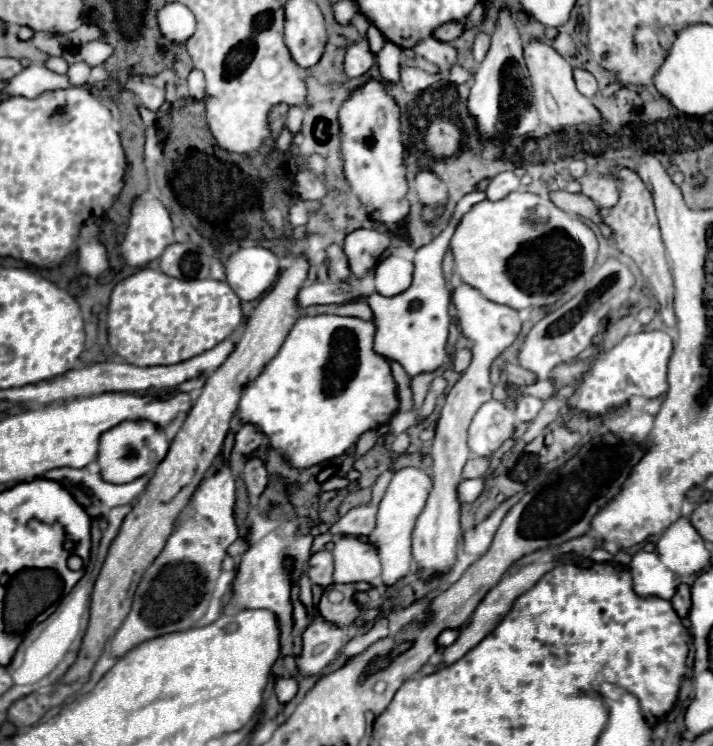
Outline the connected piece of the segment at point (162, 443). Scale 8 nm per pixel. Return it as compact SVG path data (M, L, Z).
M126 420L118 424L118 428L110 428L110 432L102 434L98 442L98 468L110 484L126 484L126 480L136 480L138 476L154 470L166 456L170 442L162 428L154 428L150 420Z

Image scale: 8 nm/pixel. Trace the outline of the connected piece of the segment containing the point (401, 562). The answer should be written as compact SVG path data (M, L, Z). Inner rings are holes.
M404 468L392 476L392 482L386 488L386 494L378 508L378 524L374 532L368 536L370 544L376 546L380 560L382 560L382 582L384 586L394 586L400 582L412 568L412 530L416 518L424 510L426 498L432 488L432 478L424 470L418 468Z

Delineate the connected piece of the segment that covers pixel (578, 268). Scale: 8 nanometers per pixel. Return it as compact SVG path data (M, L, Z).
M512 192L500 202L482 200L472 206L472 210L458 224L450 242L450 250L454 252L454 272L460 276L460 280L480 290L482 296L490 302L522 310L558 302L562 296L562 292L558 290L568 280L574 280L582 274L584 262L590 262L590 266L594 264L598 254L598 240L596 234L582 220L560 210L550 198L542 198L530 192Z

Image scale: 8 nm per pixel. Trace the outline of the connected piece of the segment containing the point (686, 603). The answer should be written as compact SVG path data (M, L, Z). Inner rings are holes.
M678 584L678 592L672 596L672 606L678 612L680 618L684 618L690 610L690 586L688 584Z

